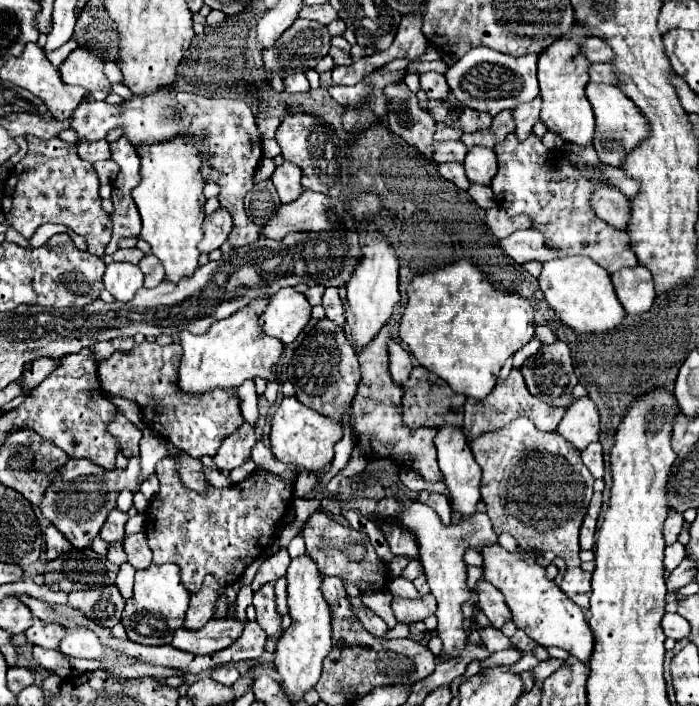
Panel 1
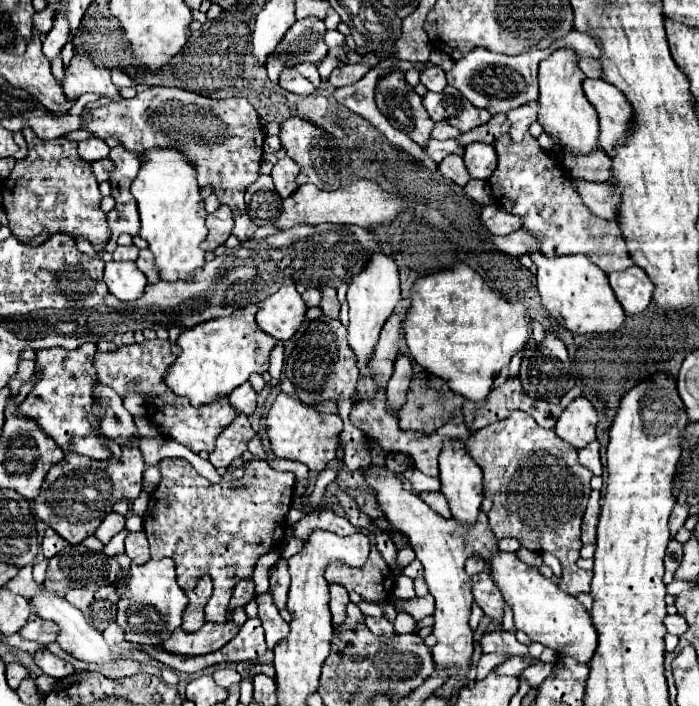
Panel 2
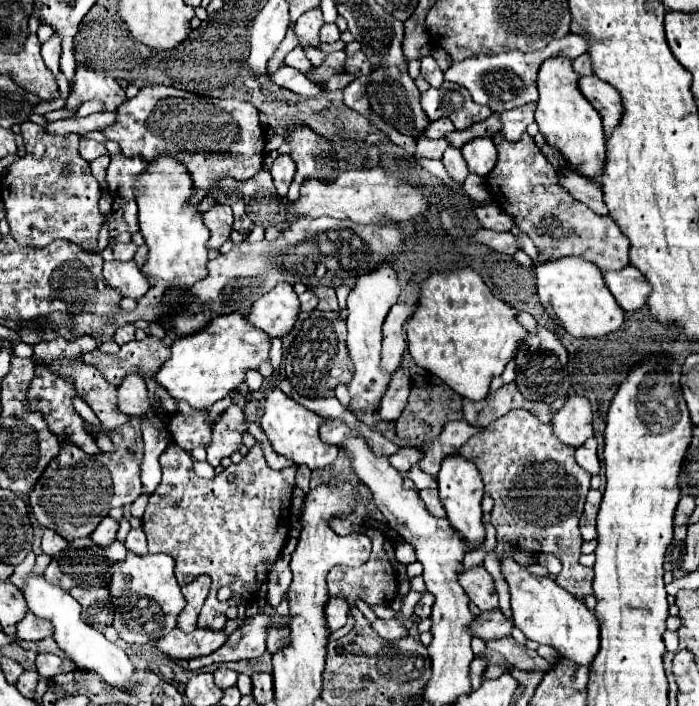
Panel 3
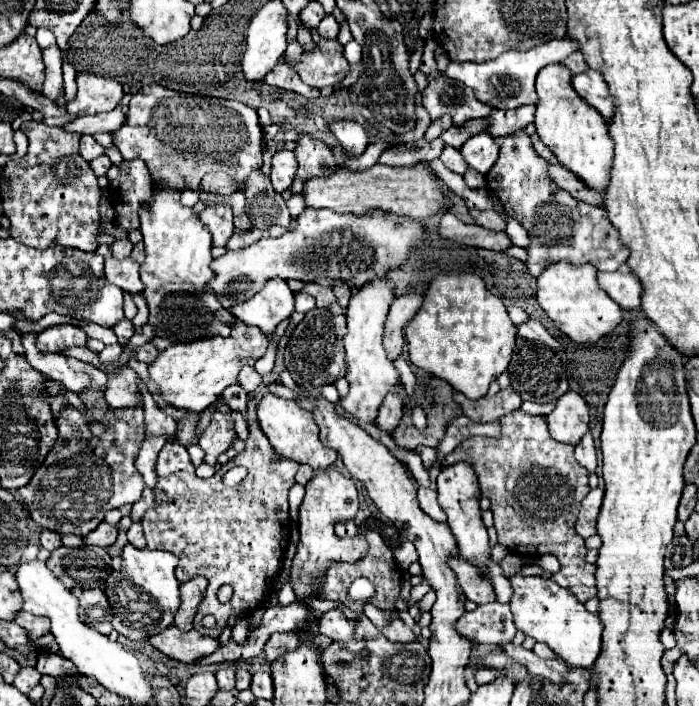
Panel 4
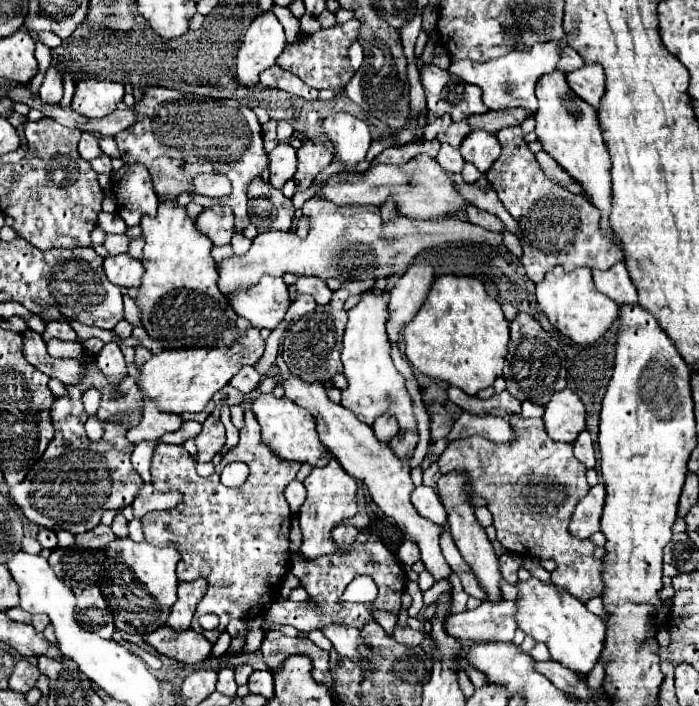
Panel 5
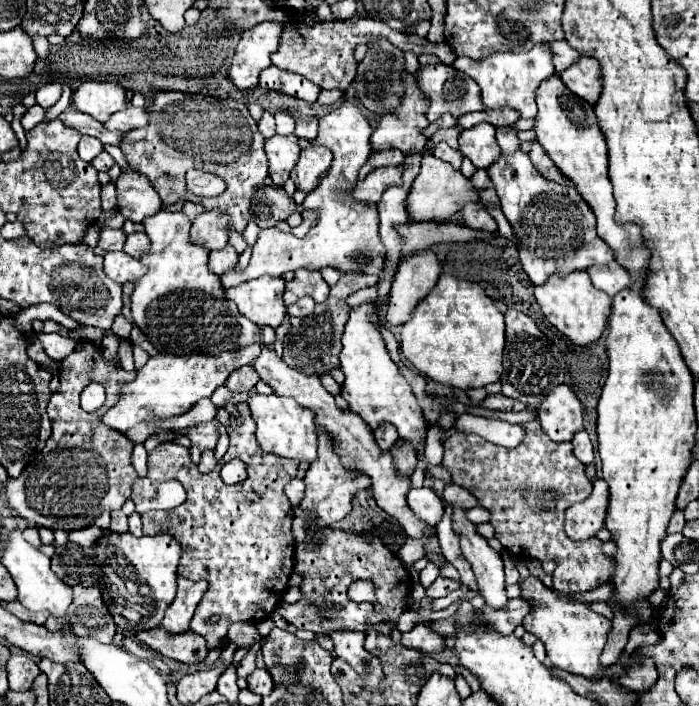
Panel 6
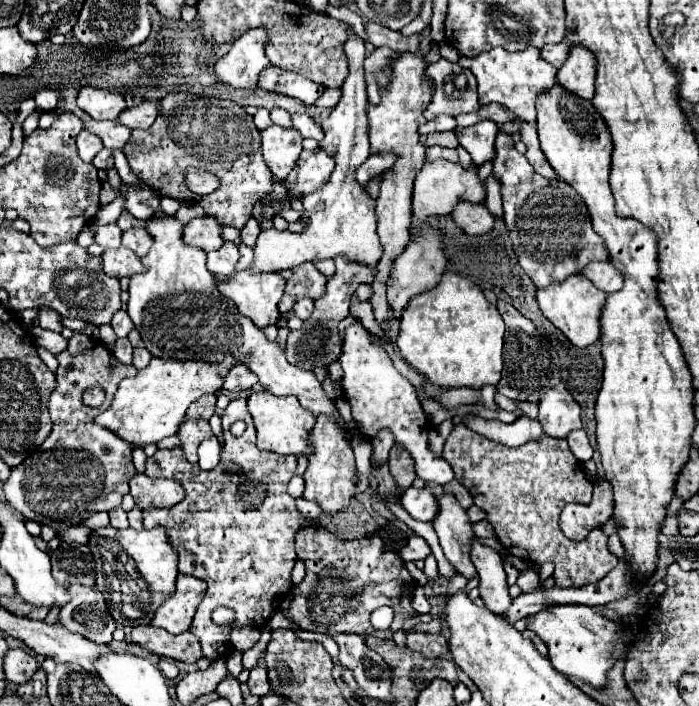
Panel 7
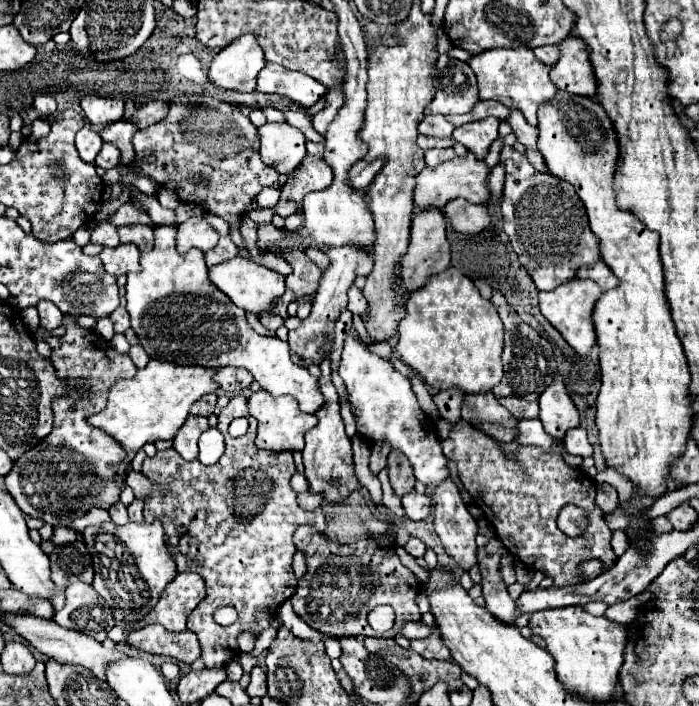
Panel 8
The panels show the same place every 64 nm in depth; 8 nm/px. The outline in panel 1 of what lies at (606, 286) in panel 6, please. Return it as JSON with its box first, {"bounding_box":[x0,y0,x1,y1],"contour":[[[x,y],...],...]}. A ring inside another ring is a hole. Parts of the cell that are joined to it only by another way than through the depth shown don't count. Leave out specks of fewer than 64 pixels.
{"bounding_box":[612,266,656,316],"contour":[[[646,266],[622,268],[616,274],[612,274],[612,282],[616,288],[618,300],[622,302],[628,314],[636,316],[652,308],[656,292],[654,292],[652,274]]]}

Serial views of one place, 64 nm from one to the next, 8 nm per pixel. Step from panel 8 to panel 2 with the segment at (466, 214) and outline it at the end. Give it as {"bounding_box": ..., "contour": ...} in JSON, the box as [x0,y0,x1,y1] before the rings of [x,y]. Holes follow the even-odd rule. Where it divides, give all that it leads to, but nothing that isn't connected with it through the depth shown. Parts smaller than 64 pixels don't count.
{"bounding_box":[482,204,522,236],"contour":[[[490,204],[490,206],[482,208],[482,222],[496,236],[506,236],[506,234],[516,232],[516,230],[522,228],[520,216],[512,216],[508,212],[504,212],[504,208],[500,208],[496,204]]]}

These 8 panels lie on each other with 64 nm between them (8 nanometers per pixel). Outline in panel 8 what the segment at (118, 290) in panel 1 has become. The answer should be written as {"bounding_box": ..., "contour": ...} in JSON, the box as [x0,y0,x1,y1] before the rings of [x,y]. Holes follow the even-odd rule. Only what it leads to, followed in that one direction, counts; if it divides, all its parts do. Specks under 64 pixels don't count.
{"bounding_box":[100,244,140,276],"contour":[[[120,244],[116,248],[104,248],[100,252],[104,270],[108,274],[120,276],[120,274],[130,274],[130,272],[140,272],[140,252],[132,244]]]}

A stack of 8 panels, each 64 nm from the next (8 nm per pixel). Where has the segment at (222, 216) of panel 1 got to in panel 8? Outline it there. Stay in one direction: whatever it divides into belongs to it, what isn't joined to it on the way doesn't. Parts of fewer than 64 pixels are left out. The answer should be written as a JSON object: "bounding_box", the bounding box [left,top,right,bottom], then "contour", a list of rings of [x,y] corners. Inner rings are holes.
{"bounding_box":[178,216,220,252],"contour":[[[192,216],[178,226],[178,252],[186,252],[190,248],[200,248],[202,252],[208,252],[218,244],[218,238],[220,234],[208,224],[206,218]]]}

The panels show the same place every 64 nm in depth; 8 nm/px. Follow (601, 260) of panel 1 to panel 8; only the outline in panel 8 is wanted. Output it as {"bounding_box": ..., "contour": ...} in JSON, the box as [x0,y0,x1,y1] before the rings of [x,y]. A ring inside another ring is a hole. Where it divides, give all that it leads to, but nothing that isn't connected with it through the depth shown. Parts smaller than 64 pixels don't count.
{"bounding_box":[500,146,600,290],"contour":[[[502,146],[500,164],[506,170],[502,198],[504,232],[538,290],[552,290],[574,278],[578,268],[600,260],[600,240],[590,230],[586,208],[568,182],[536,172],[528,158],[512,146]]]}

